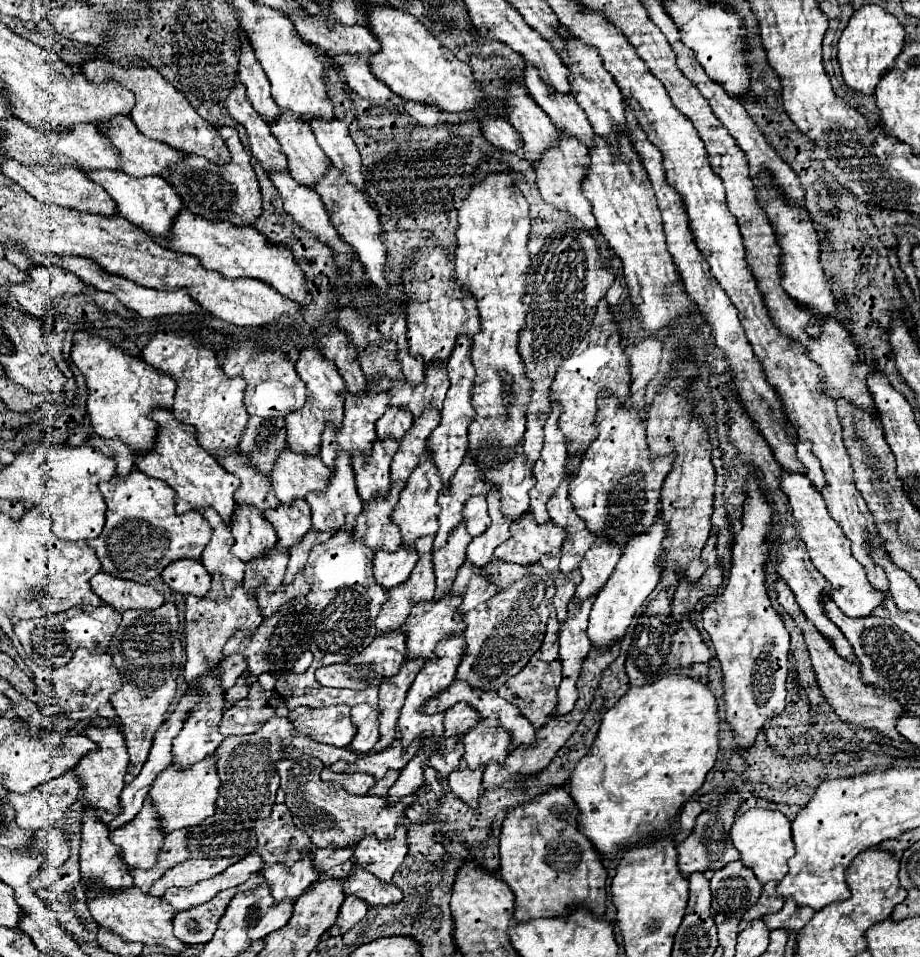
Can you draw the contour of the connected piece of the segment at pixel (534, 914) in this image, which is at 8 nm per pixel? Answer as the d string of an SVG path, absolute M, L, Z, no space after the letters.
M565 785L507 809L501 827L499 875L515 893L515 921L557 917L569 903L583 903L591 913L605 913L607 871L593 843L577 829L579 809Z

